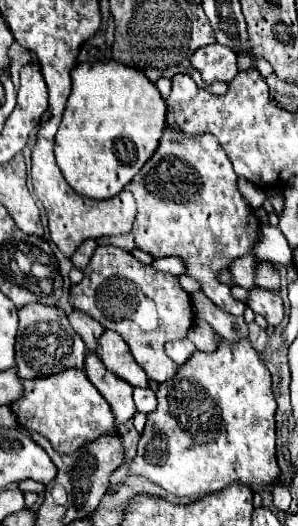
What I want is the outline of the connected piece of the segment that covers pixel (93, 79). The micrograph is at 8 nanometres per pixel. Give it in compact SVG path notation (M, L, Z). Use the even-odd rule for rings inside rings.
M116 60L78 64L70 76L72 92L54 144L56 162L78 194L106 200L124 190L158 148L166 126L166 104L140 70Z

